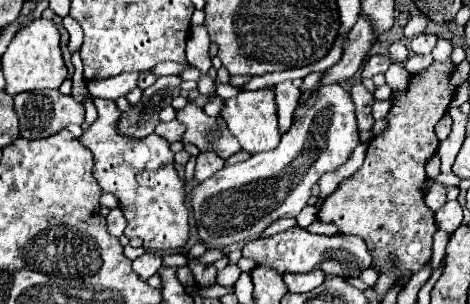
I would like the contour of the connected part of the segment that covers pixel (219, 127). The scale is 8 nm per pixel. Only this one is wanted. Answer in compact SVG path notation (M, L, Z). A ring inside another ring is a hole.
M187 103L177 111L177 121L187 129L183 133L183 141L193 143L199 151L215 151L223 159L241 151L237 139L229 133L223 117L209 117L195 103Z

